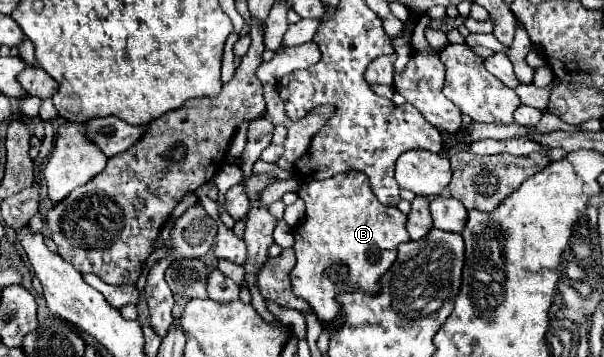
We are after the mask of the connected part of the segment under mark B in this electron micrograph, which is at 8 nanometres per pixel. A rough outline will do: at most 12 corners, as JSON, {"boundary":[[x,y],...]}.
{"boundary":[[356,171],[308,181],[292,293],[322,323],[378,291],[406,215]]}

